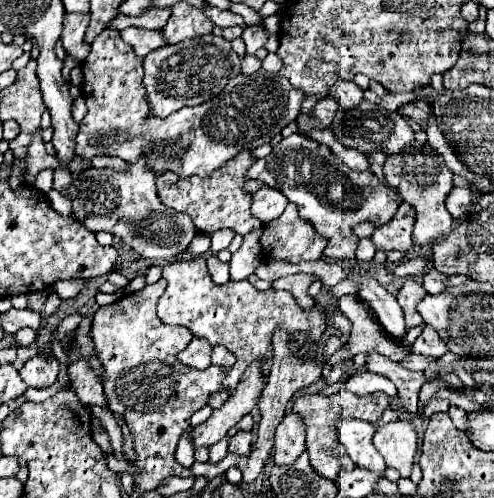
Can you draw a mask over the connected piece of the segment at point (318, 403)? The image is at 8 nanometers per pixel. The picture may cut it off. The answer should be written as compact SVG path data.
M340 390L338 394L324 398L324 396L314 396L314 394L302 394L294 400L292 410L300 414L300 420L306 426L306 452L310 456L310 466L316 468L316 472L328 480L336 480L341 471L348 470L340 464L338 456L338 444L340 444L338 435L338 420L342 418L360 418L360 420L378 420L382 410L390 404L390 396L384 392L374 392L368 396L358 396L350 390Z

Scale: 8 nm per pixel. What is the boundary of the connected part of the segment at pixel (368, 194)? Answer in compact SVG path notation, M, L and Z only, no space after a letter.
M292 134L276 144L270 156L256 160L246 172L248 180L260 180L270 188L280 190L292 204L298 206L298 212L304 220L308 220L316 232L328 238L328 246L324 248L324 256L342 260L354 258L358 238L352 234L352 226L370 218L372 202L376 210L376 192L380 180L370 172L350 170L328 146L318 146L318 142Z

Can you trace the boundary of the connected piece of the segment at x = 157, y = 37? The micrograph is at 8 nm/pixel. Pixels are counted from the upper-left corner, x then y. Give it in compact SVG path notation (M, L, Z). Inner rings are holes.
M126 28L120 32L124 42L128 42L138 56L146 56L148 52L166 46L166 38L162 30L142 30L142 28Z

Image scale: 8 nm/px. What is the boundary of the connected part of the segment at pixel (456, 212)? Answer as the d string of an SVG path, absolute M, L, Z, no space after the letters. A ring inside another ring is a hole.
M454 186L446 198L446 208L454 218L460 218L466 212L466 208L470 206L470 202L472 202L472 190Z

